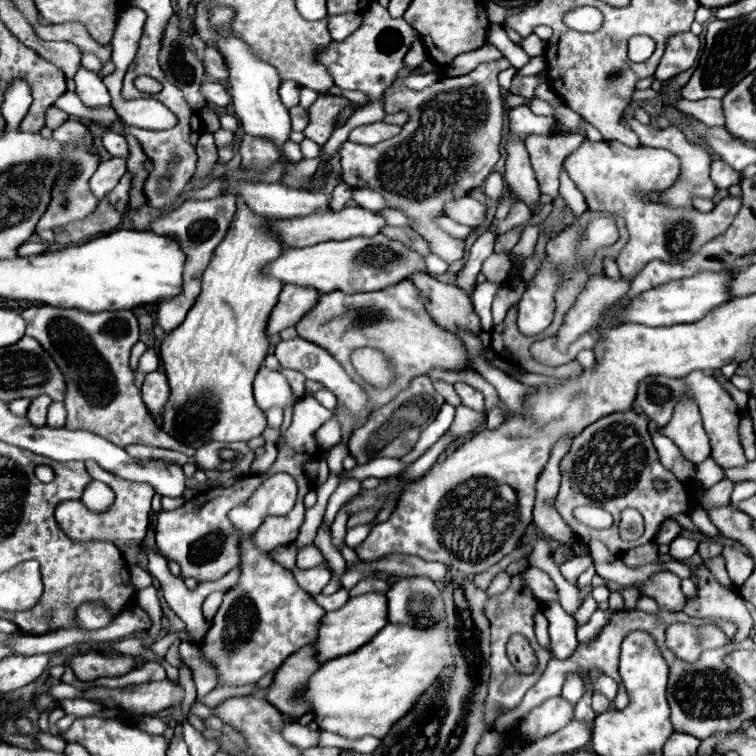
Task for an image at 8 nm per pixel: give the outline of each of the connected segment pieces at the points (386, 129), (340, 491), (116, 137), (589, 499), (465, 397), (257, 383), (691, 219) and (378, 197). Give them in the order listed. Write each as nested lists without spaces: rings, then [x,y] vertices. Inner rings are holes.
[[[384,122],[378,124],[366,124],[366,126],[356,126],[350,132],[350,140],[358,142],[358,144],[378,144],[382,140],[388,140],[392,136],[396,136],[402,130],[402,126],[390,126]]]
[[[346,476],[346,478],[340,482],[340,486],[334,490],[334,494],[330,496],[330,500],[328,500],[328,508],[326,508],[326,514],[324,514],[326,522],[332,522],[334,516],[336,516],[336,512],[342,508],[342,504],[346,504],[346,502],[348,502],[352,496],[356,496],[358,492],[360,492],[360,482],[358,482],[356,478]]]
[[[108,132],[102,140],[104,148],[112,154],[112,156],[120,156],[120,158],[128,158],[128,142],[122,134],[114,134],[114,132]]]
[[[626,410],[626,412],[614,412],[614,414],[608,414],[600,420],[596,420],[594,424],[586,426],[582,432],[580,432],[580,438],[574,440],[570,452],[566,454],[566,458],[560,462],[560,472],[562,472],[562,482],[560,482],[560,490],[558,490],[558,496],[556,496],[556,510],[562,514],[562,518],[572,526],[572,530],[580,536],[582,542],[588,542],[590,538],[596,538],[600,542],[604,542],[608,546],[608,550],[616,556],[622,556],[626,550],[630,548],[636,548],[636,546],[642,546],[650,540],[656,538],[656,532],[660,530],[660,524],[670,518],[670,514],[686,514],[688,512],[688,498],[692,500],[692,496],[688,496],[688,488],[684,482],[680,482],[668,468],[664,468],[658,460],[658,452],[652,444],[652,438],[648,434],[648,420],[644,416],[640,416],[638,412],[634,410]],[[656,478],[662,478],[668,482],[668,490],[664,492],[658,492],[654,490],[652,482]],[[576,506],[600,506],[604,508],[606,512],[612,514],[614,522],[610,528],[604,528],[604,530],[596,530],[596,528],[590,528],[586,524],[580,524],[576,518],[574,518],[574,508]],[[624,508],[636,508],[642,516],[644,516],[644,522],[646,522],[646,532],[634,540],[634,542],[622,542],[620,536],[618,536],[618,522],[620,522],[620,512]]]
[[[464,382],[454,384],[454,388],[456,388],[456,392],[458,392],[458,396],[460,396],[464,406],[468,406],[472,410],[480,410],[480,412],[484,410],[484,396],[482,396],[482,392],[478,392],[476,388],[472,388],[472,386],[464,384]]]
[[[262,366],[254,380],[254,398],[258,408],[268,410],[272,406],[284,408],[288,402],[294,400],[294,394],[288,380],[280,372]]]
[[[586,140],[576,152],[572,152],[564,162],[566,172],[576,182],[586,198],[590,210],[618,214],[626,220],[630,240],[618,256],[618,266],[622,276],[634,278],[650,260],[662,262],[682,262],[692,258],[706,242],[724,234],[734,216],[738,214],[742,202],[740,198],[724,198],[710,212],[700,212],[696,208],[676,208],[662,202],[648,202],[640,194],[644,192],[666,192],[680,176],[678,158],[660,148],[638,146],[630,148],[620,142],[590,142]]]
[[[368,188],[352,189],[352,199],[359,206],[364,206],[364,208],[368,208],[368,210],[376,210],[376,212],[378,212],[378,210],[384,210],[384,208],[390,208],[388,202],[386,202],[386,198],[384,198],[380,192]]]

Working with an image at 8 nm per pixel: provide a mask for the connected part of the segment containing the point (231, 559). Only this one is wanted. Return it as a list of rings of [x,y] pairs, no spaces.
[[[244,476],[234,486],[228,488],[214,488],[202,492],[188,500],[184,506],[176,510],[162,510],[158,514],[156,526],[156,546],[162,556],[174,560],[182,566],[182,578],[196,578],[198,582],[204,580],[220,580],[232,568],[240,564],[240,534],[232,528],[228,520],[228,510],[236,504],[244,504],[254,490],[260,486],[260,476]]]

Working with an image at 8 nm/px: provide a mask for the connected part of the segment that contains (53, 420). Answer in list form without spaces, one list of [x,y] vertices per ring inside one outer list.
[[[52,402],[48,406],[48,426],[50,428],[62,428],[66,422],[66,408],[62,402]]]

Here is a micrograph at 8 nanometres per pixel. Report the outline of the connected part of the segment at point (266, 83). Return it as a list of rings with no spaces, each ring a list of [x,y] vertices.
[[[214,6],[210,10],[210,24],[212,24],[212,28],[216,30],[216,36],[218,36],[210,46],[214,46],[226,62],[234,110],[240,118],[242,128],[246,130],[246,134],[270,138],[280,148],[288,140],[288,134],[290,134],[290,114],[288,114],[286,106],[280,102],[280,96],[278,96],[280,76],[278,76],[276,68],[266,64],[264,60],[260,60],[252,52],[252,48],[246,46],[244,40],[236,38],[236,34],[232,32],[234,16],[236,16],[236,10],[230,8],[230,6]]]

